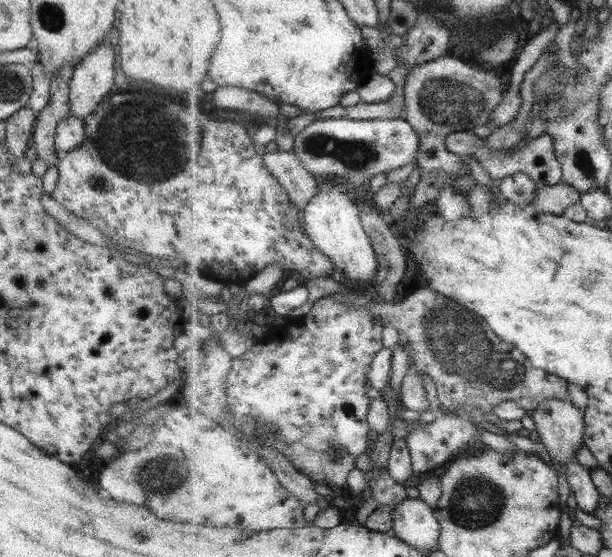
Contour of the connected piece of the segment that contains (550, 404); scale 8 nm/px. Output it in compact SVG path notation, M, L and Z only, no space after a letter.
M553 399L539 404L532 418L541 442L557 461L566 465L577 459L577 451L586 444L584 410L572 401Z

